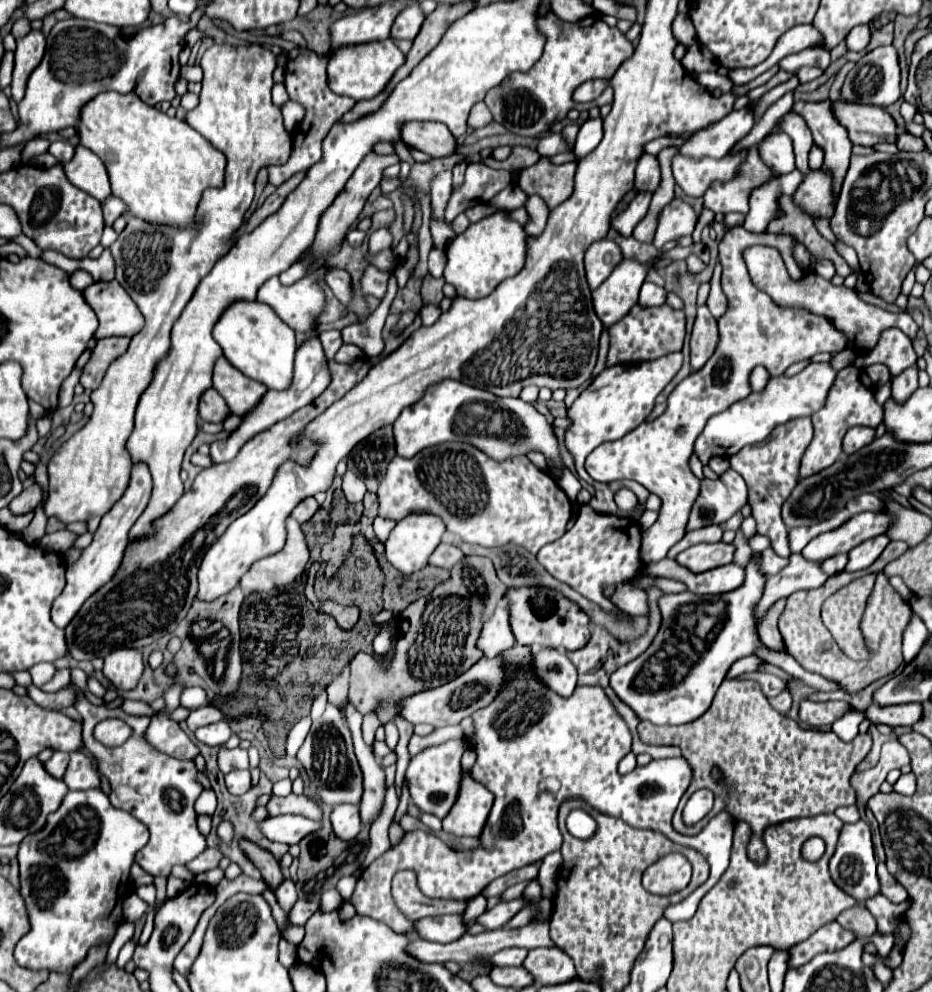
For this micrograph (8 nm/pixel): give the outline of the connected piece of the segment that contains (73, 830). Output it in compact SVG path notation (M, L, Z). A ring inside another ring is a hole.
M102 789L70 791L60 809L52 813L46 825L38 833L30 833L22 839L18 849L20 863L20 895L28 909L30 931L18 941L14 957L18 965L26 969L46 969L54 973L72 971L82 963L92 947L108 945L122 923L122 899L120 889L132 889L130 867L136 853L146 845L148 833L140 821L134 821L130 813L114 809L108 795Z

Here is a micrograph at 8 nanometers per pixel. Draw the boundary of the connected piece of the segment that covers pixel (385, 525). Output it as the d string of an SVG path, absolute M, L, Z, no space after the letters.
M376 517L374 519L374 533L376 533L376 537L378 537L378 541L386 541L386 537L390 535L390 531L394 529L394 521L388 521L388 519L382 519L382 517Z

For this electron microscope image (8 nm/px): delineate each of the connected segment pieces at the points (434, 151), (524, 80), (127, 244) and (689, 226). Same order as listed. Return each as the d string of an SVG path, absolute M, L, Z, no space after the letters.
M406 123L402 127L402 141L408 147L428 153L430 157L448 157L456 153L456 137L442 123Z
M552 11L538 15L538 31L546 33L548 41L538 63L526 73L514 73L500 85L490 89L484 103L488 105L496 123L504 125L510 133L536 137L546 133L554 123L560 123L574 107L587 110L572 101L572 91L586 79L604 77L610 79L622 61L632 57L632 43L618 31L608 27L600 17L588 17L578 23L566 23Z
M212 45L206 49L202 61L204 79L202 79L202 91L200 91L200 105L186 115L186 123L196 129L206 141L210 141L216 149L220 149L228 163L226 163L226 179L224 187L220 189L206 189L206 193L200 199L196 223L190 229L176 229L176 227L164 227L146 223L136 217L128 217L126 229L118 235L118 239L110 245L110 253L116 261L116 279L122 283L122 287L128 291L128 295L134 299L138 309L142 311L146 325L140 333L136 333L130 341L128 351L114 361L114 365L108 367L102 385L92 393L94 413L90 421L72 435L52 457L48 463L48 475L50 475L50 491L48 499L44 503L46 517L58 517L64 523L72 521L86 521L88 531L94 533L102 515L106 509L110 509L118 497L122 497L128 479L130 479L130 453L126 453L126 441L130 437L130 431L134 431L134 409L138 405L138 399L142 391L148 387L152 379L154 365L166 355L170 349L170 329L172 323L180 317L182 309L190 301L196 285L208 275L208 271L214 267L218 257L222 257L234 243L232 235L244 221L244 213L252 203L254 197L254 179L256 173L262 167L268 165L282 165L288 161L292 145L290 145L290 131L282 123L282 113L272 105L270 91L274 85L272 73L276 69L276 55L258 45Z
M672 199L660 213L658 225L654 233L654 247L662 249L664 243L672 239L680 239L694 231L698 213L682 199Z

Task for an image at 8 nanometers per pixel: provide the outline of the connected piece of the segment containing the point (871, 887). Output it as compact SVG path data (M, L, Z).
M864 821L852 823L852 825L844 825L838 845L836 845L836 853L830 859L830 875L832 881L850 897L856 899L856 903L864 905L868 899L872 899L874 895L880 893L880 881L878 881L878 873L876 873L876 857L874 857L874 845L872 845L872 835L870 835L870 827Z

